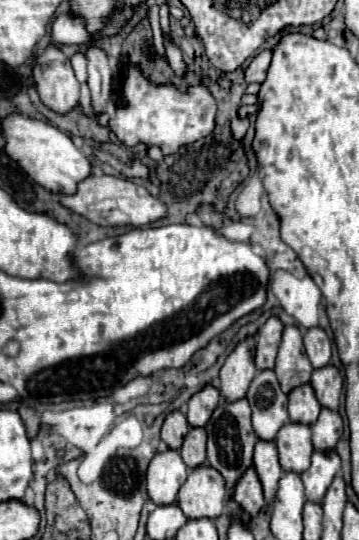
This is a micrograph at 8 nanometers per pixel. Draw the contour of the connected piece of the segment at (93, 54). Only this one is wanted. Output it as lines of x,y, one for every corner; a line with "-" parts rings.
95,45
89,47
87,51
87,71
89,79
87,85
91,89
91,105
95,115
108,113
110,117
116,114
116,108
109,108
109,98
112,90
112,71
107,61
107,55
97,49

